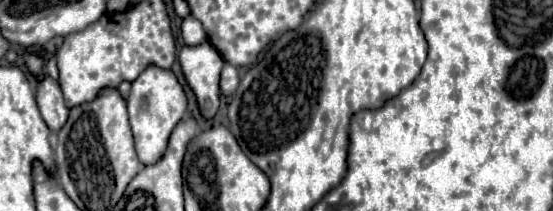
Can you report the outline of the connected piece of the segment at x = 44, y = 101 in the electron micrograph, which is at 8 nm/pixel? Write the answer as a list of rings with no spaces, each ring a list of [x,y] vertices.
[[[45,74],[43,80],[37,82],[35,96],[37,96],[35,100],[37,100],[37,106],[39,106],[41,116],[47,122],[47,126],[53,132],[61,130],[61,126],[67,122],[69,110],[65,108],[63,94],[61,94],[61,88],[59,88],[57,80],[53,80],[49,74]]]

